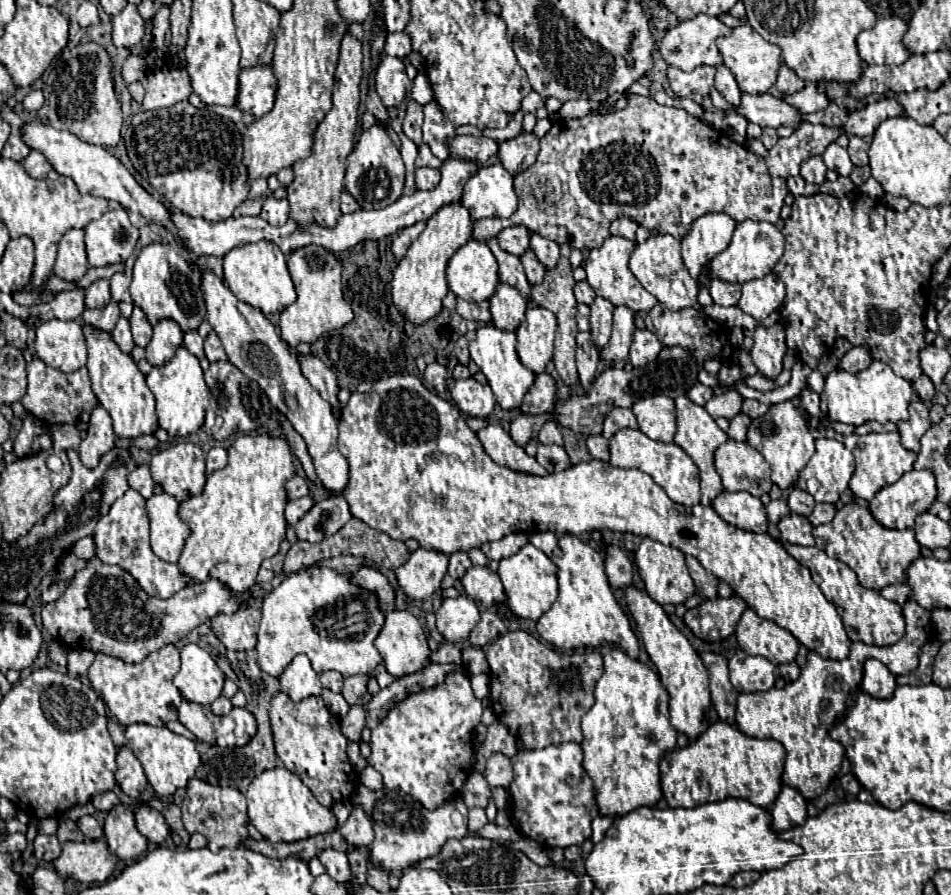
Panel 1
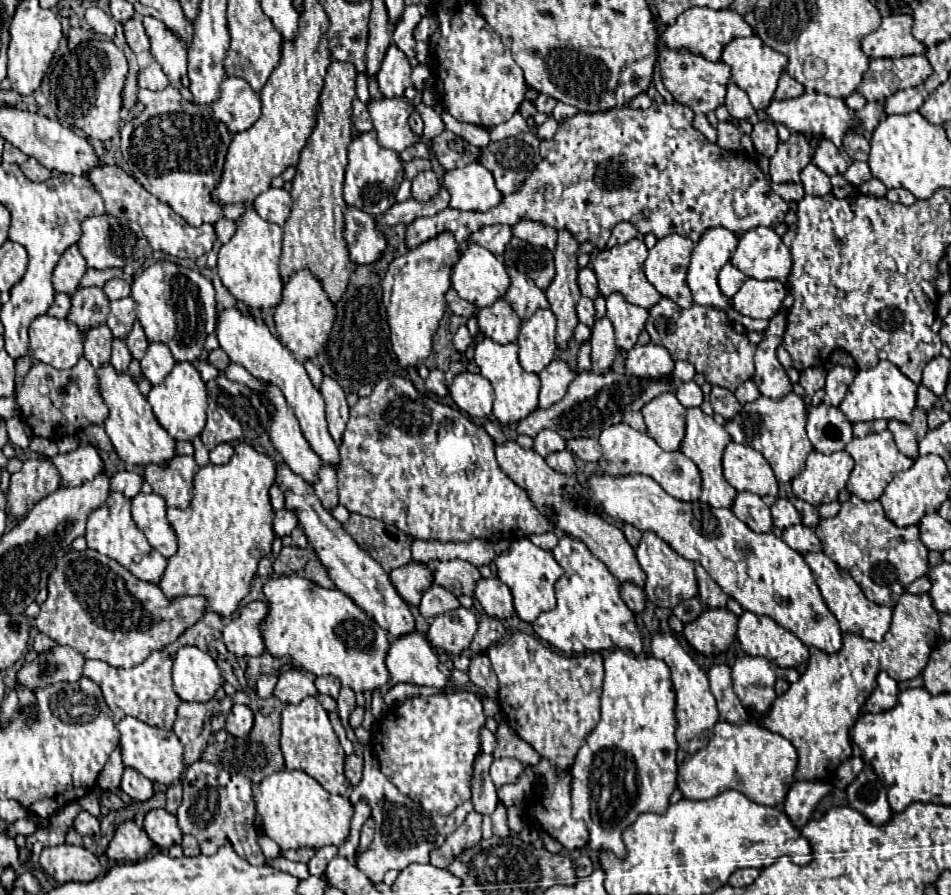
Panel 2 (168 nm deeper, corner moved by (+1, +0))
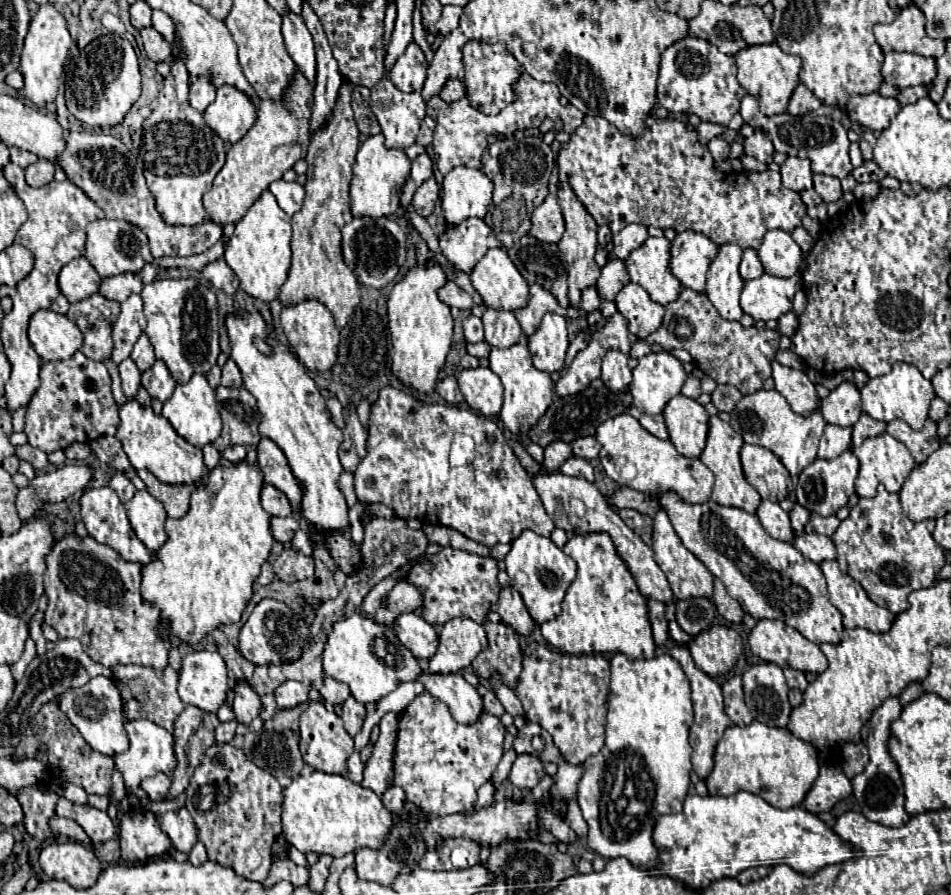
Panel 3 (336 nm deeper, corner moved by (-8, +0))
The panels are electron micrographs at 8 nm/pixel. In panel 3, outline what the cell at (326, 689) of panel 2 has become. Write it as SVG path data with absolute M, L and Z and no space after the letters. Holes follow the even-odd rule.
M325 678L325 684L323 684L323 688L319 692L325 698L325 702L329 702L329 704L343 704L351 694L347 684L337 682L333 678Z

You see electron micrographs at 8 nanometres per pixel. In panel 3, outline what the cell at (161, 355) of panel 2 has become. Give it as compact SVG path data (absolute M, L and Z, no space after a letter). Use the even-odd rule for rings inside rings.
M157 360L149 370L143 372L141 384L151 398L157 398L161 402L169 400L175 390L175 380L171 380L171 374L167 372L167 366L161 360Z

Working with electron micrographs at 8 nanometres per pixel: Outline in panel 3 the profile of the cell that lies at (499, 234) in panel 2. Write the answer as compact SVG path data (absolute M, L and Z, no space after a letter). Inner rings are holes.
M467 218L439 236L441 254L455 270L465 274L469 274L485 252L495 246L499 246L499 240L495 240L495 232L491 232L481 218Z

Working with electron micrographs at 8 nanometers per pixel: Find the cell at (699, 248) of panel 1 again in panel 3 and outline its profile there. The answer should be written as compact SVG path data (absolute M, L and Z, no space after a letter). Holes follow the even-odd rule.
M723 244L707 272L705 292L725 320L739 320L743 316L739 306L739 294L743 288L743 278L739 274L741 256L743 250L737 244Z

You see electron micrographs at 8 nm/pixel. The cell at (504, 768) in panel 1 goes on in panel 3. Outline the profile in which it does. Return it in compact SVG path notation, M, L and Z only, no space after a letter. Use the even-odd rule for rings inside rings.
M521 754L517 756L513 768L511 768L511 774L509 774L509 780L519 786L521 790L531 790L537 786L537 782L545 776L545 770L543 770L543 762L537 758L537 756L531 756L531 754Z

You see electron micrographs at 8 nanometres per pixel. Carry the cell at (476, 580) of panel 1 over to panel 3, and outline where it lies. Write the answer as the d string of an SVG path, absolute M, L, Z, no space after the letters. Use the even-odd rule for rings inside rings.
M513 586L501 590L499 602L497 602L497 612L501 614L501 620L505 624L509 624L517 634L521 634L521 636L529 636L531 634L535 622L529 616L521 594Z

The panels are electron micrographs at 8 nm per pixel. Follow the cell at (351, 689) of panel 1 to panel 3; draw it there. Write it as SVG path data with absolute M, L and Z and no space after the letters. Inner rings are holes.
M349 696L347 698L347 702L343 704L343 714L341 714L341 718L343 718L343 722L345 722L345 730L351 734L351 736L355 736L355 734L359 734L359 730L361 730L361 726L363 726L363 720L365 720L365 706L363 704L359 704L353 696Z

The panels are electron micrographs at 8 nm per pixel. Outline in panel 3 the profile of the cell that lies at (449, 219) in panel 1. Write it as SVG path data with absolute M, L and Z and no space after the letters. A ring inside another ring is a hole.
M413 266L409 274L397 282L389 294L389 330L391 330L391 374L409 384L419 394L433 394L439 370L451 348L453 338L453 318L449 306L437 296L437 288L447 282L439 266L419 268Z

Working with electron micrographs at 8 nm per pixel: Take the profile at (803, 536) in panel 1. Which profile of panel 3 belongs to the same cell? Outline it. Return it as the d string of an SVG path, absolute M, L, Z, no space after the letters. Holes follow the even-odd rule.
M803 534L799 538L795 538L793 544L805 558L809 558L815 564L821 564L825 560L835 560L837 552L835 552L835 544L831 542L829 536L821 536L821 534Z

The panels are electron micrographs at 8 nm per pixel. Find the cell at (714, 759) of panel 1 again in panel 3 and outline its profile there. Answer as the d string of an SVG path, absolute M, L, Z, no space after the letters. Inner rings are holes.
M753 720L749 726L729 726L715 750L715 768L709 774L707 788L711 796L731 796L741 790L761 796L775 808L799 806L819 776L817 750L795 738L787 728L771 728Z

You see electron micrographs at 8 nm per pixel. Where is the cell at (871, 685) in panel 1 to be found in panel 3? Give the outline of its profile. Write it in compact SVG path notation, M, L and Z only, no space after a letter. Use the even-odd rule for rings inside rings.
M887 698L871 716L869 720L869 736L867 736L867 750L869 750L869 764L867 768L855 776L853 782L853 794L861 806L861 812L865 818L869 818L871 822L883 824L883 826L903 826L909 822L909 814L903 808L905 802L905 794L903 794L903 782L899 776L899 768L893 762L889 750L887 750L887 740L891 734L891 722L897 720L901 714L901 704L897 698Z

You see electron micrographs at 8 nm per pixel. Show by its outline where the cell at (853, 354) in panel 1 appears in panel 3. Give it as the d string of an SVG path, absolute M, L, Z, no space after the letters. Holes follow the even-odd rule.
M843 382L821 404L821 414L827 424L853 426L861 416L861 394L851 382Z

